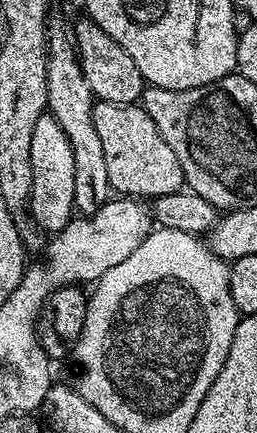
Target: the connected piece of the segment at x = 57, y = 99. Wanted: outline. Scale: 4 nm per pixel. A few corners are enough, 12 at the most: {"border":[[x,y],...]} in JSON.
{"border":[[71,21],[47,22],[48,112],[75,159],[76,212],[110,200]]}

